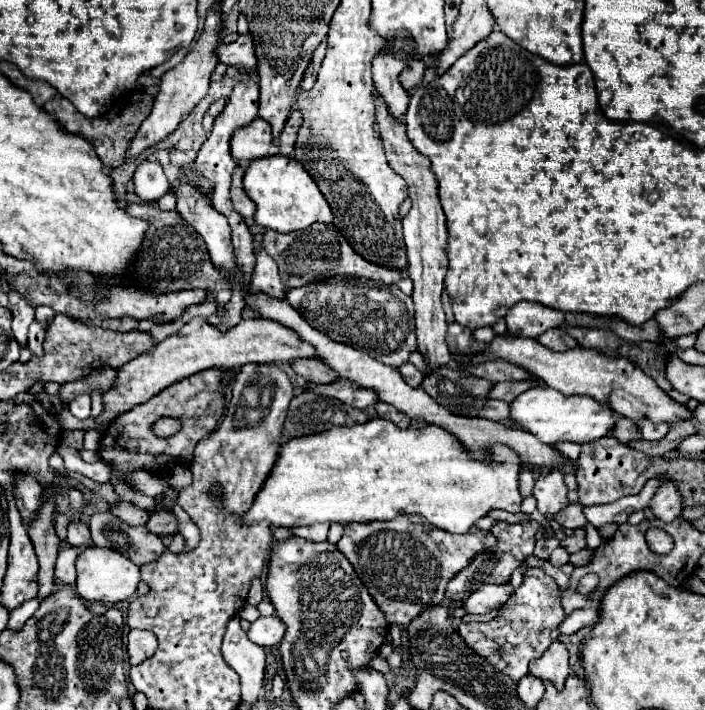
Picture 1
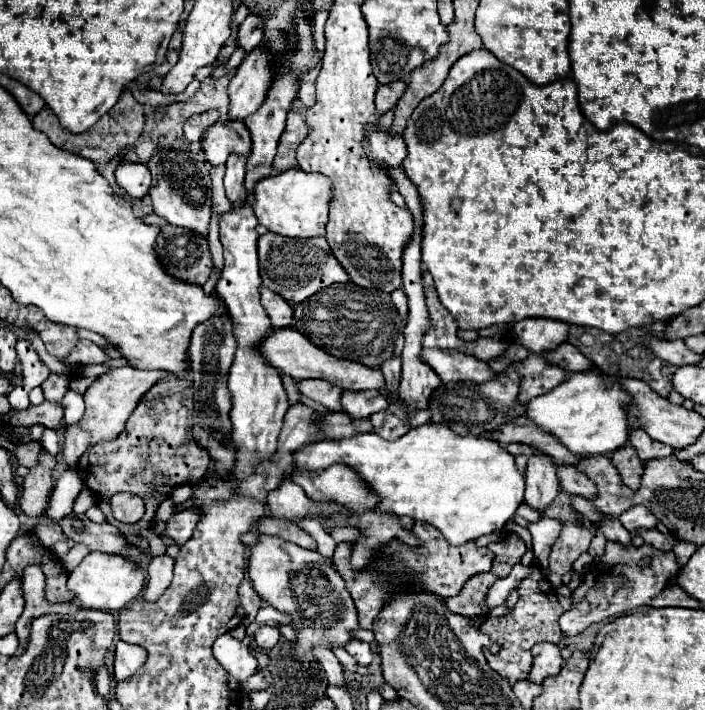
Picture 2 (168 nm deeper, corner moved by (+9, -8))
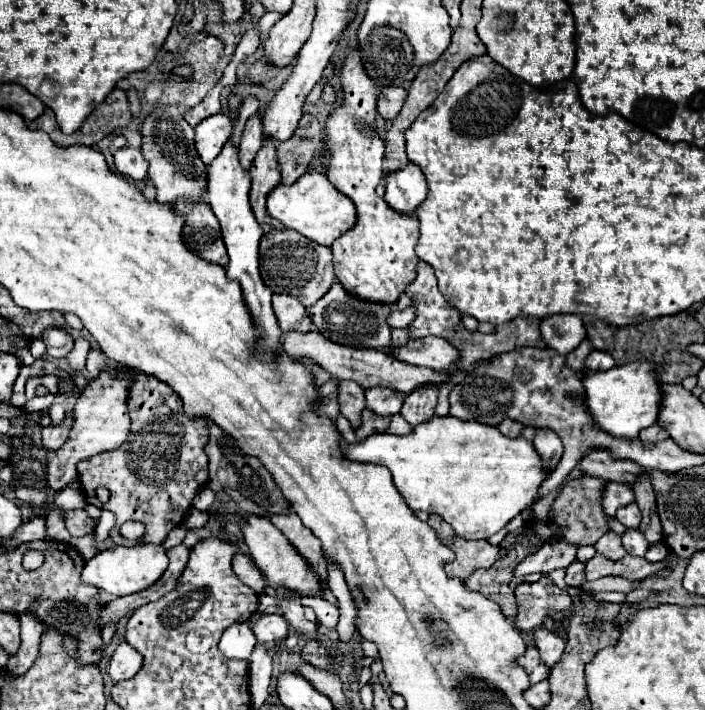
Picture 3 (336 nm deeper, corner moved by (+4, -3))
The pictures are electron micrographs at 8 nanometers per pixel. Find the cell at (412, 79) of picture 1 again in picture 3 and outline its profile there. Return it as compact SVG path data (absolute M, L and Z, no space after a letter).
M384 87L378 95L376 109L382 119L392 121L400 113L404 101L406 101L406 91L402 87Z

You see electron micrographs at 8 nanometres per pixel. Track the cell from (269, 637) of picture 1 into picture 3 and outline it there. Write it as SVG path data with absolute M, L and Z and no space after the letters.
M260 615L258 621L252 625L252 631L256 637L256 645L253 650L253 660L266 660L265 643L268 641L280 641L288 635L288 621L282 615Z

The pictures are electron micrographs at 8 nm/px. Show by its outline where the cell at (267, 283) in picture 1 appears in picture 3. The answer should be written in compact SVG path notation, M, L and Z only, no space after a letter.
M272 295L272 309L278 321L278 327L286 331L312 331L312 319L302 303L292 295Z

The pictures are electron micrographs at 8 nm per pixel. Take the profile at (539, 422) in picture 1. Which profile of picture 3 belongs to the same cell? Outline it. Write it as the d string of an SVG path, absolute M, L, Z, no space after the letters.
M634 361L628 365L612 367L608 371L592 373L584 377L584 387L588 393L588 409L606 433L620 439L636 439L638 433L656 423L660 403L662 403L662 383L658 371L650 361Z

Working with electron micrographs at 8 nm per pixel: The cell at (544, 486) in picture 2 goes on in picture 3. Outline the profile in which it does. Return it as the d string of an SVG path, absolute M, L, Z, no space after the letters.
M536 429L536 435L532 439L536 451L542 455L542 459L550 465L556 465L562 457L562 441L558 439L558 435L550 429Z

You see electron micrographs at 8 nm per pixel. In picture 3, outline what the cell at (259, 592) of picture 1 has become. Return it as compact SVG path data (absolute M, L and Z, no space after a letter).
M240 549L234 553L234 573L238 575L238 579L242 583L252 587L256 593L264 591L264 577L262 577L262 573L258 571L256 563Z

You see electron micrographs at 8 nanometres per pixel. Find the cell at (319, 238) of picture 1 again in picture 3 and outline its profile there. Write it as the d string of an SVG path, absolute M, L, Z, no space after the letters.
M268 231L260 239L260 275L272 293L294 295L306 307L314 305L336 281L330 247L318 245L296 231Z

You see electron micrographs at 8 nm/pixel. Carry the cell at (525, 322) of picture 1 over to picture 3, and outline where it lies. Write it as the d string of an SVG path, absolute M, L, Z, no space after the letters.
M552 315L542 321L542 339L562 355L574 351L586 337L586 329L578 315Z

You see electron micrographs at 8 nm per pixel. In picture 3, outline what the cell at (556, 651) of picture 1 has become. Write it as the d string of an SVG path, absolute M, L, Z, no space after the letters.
M538 627L538 629L534 629L534 641L536 641L536 647L538 647L544 663L548 667L554 667L564 651L562 637L556 631L550 631L546 627Z

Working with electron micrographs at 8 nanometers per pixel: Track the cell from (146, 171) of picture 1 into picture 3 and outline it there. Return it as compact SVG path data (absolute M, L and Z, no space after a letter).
M134 147L116 149L114 163L116 163L116 171L132 181L142 181L148 175L148 163L140 149L134 149Z

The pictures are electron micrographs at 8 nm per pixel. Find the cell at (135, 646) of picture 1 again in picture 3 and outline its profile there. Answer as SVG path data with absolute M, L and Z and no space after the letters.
M120 643L118 649L114 651L110 663L108 663L108 675L112 677L114 683L130 679L134 673L138 673L142 667L142 655L134 651L128 643Z

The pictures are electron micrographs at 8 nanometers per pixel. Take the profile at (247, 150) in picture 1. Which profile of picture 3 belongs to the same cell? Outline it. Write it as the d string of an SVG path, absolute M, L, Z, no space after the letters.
M216 113L212 117L206 117L202 123L196 125L196 135L194 135L194 145L200 155L200 159L208 165L212 163L218 155L224 143L232 137L232 119L224 113Z

